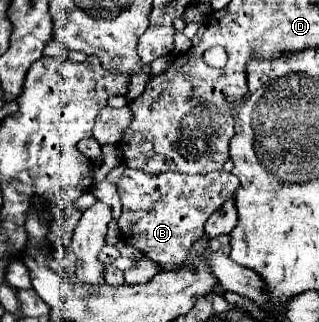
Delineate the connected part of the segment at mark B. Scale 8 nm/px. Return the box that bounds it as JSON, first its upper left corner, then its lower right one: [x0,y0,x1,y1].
[119,168,239,266]

